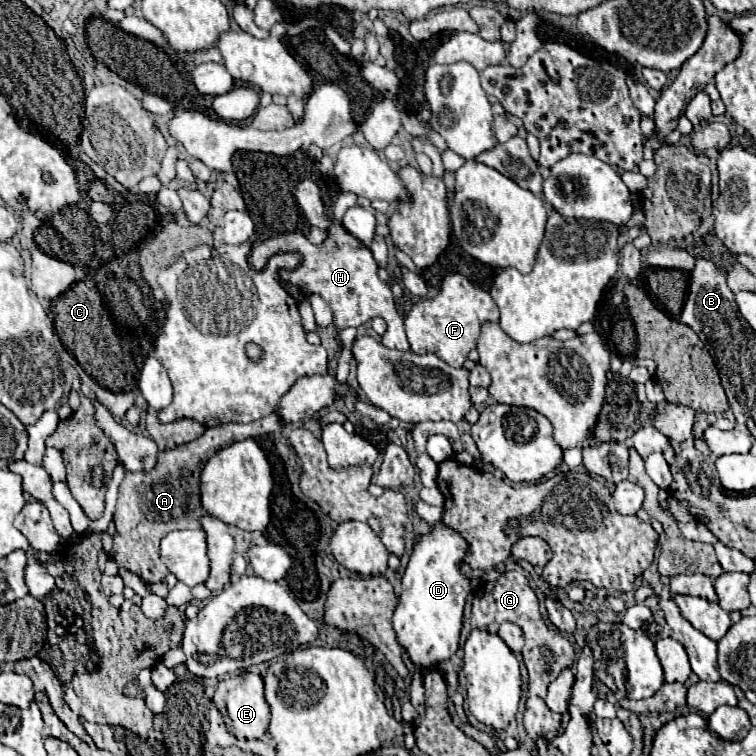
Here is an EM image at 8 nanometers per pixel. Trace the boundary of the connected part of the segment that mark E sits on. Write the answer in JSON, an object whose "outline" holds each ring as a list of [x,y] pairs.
{"outline":[[[241,673],[235,677],[221,679],[219,685],[215,687],[215,697],[213,697],[215,707],[223,715],[223,723],[227,731],[237,737],[237,739],[263,739],[269,727],[269,705],[263,697],[263,679],[261,675],[255,673]]]}

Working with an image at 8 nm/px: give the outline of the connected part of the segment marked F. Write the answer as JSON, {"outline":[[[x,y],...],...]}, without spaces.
{"outline":[[[455,273],[443,279],[443,287],[435,297],[425,297],[413,303],[411,311],[405,315],[405,331],[413,353],[437,353],[451,367],[461,367],[469,351],[475,347],[481,323],[497,319],[499,309],[493,303],[491,295],[467,281],[463,275]]]}

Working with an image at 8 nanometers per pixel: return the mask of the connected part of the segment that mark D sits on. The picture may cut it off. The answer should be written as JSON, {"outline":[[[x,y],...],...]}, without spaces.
{"outline":[[[439,521],[433,525],[429,535],[417,539],[409,565],[403,573],[403,593],[393,613],[393,629],[397,633],[397,643],[421,669],[437,667],[459,649],[463,605],[471,593],[471,583],[459,569],[465,553],[467,543],[461,535]]]}

